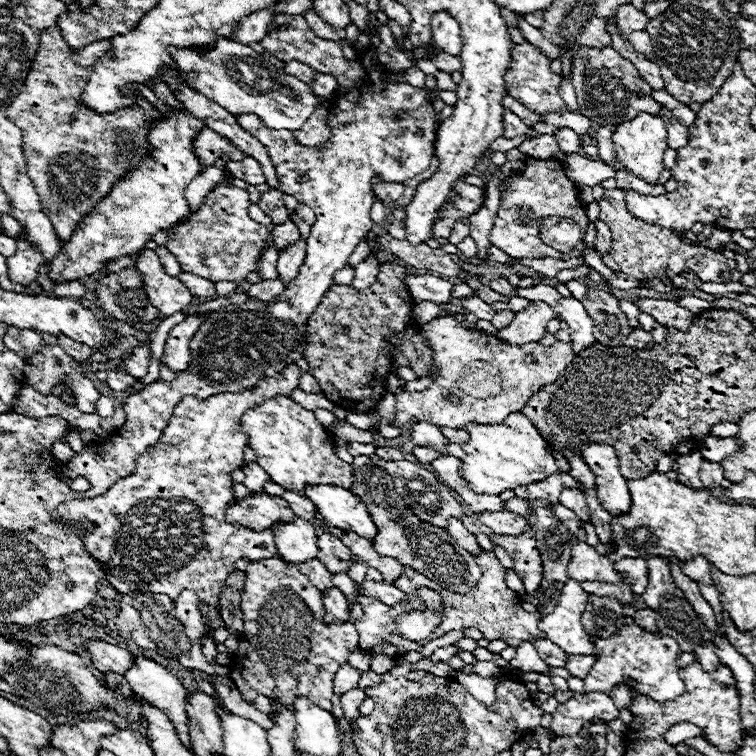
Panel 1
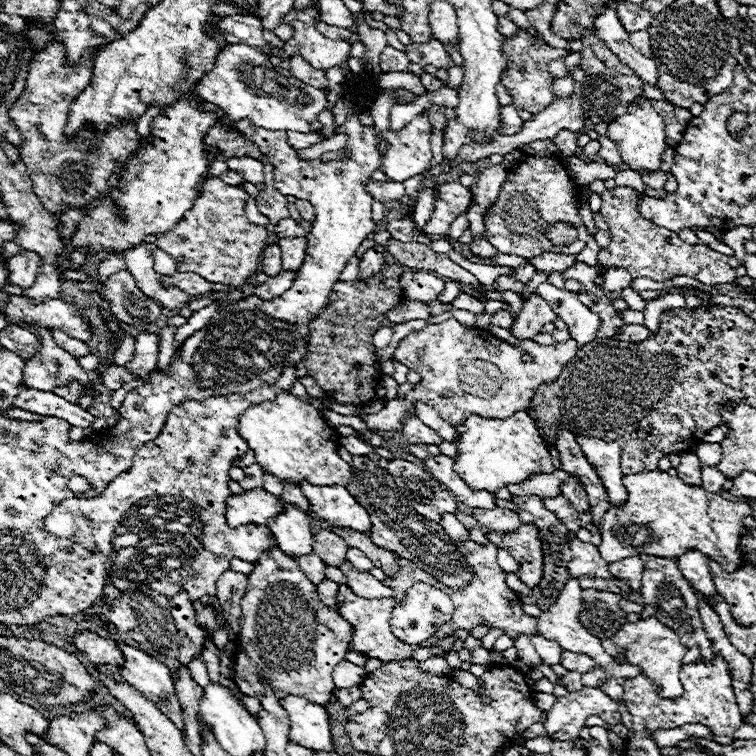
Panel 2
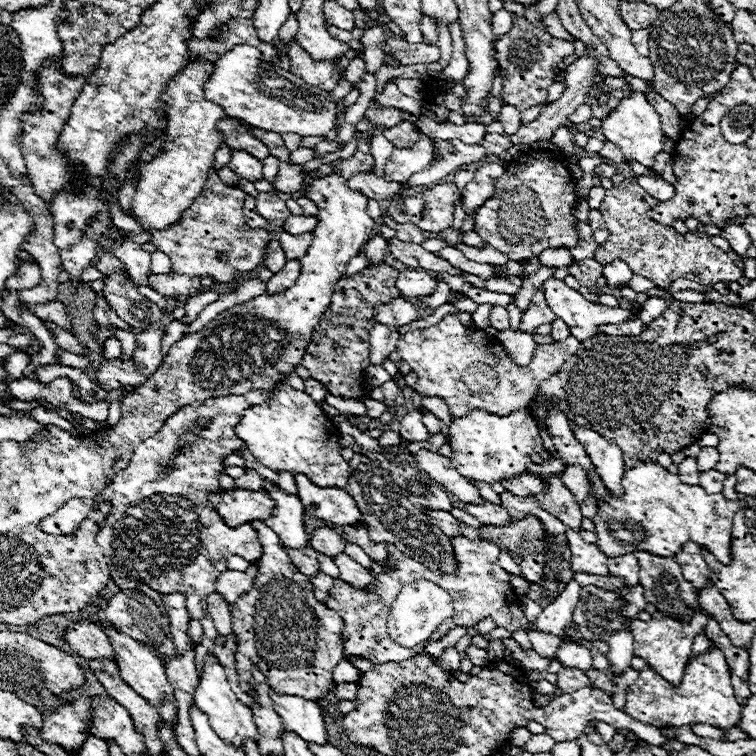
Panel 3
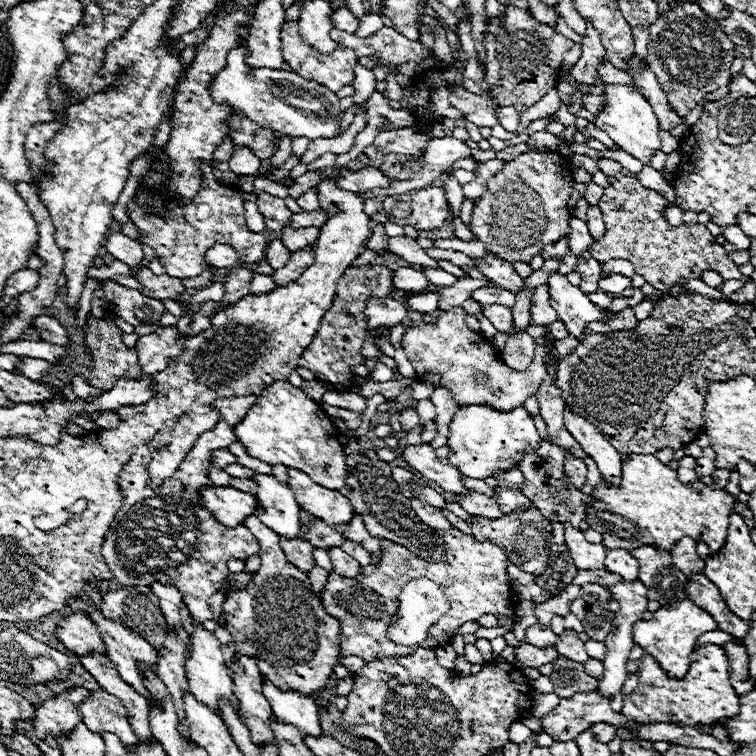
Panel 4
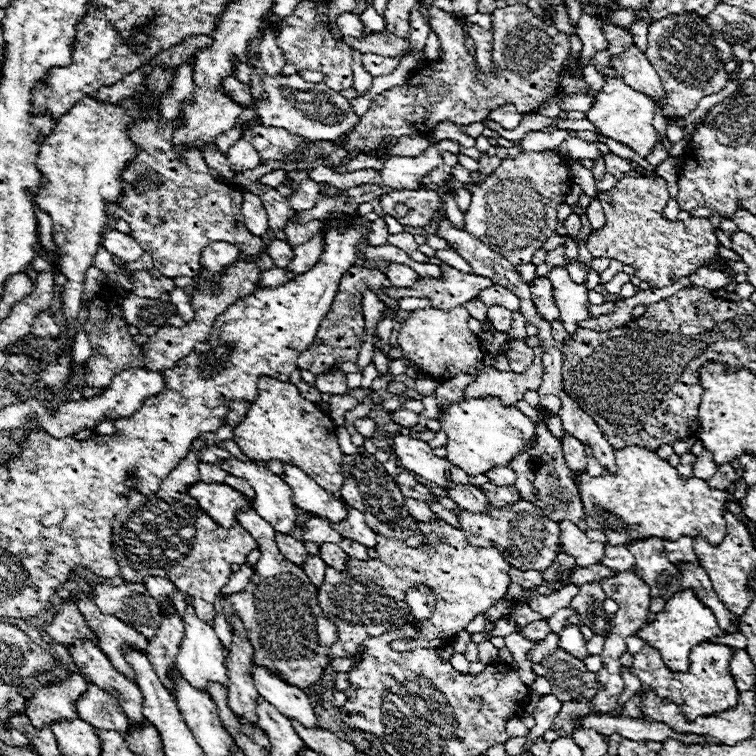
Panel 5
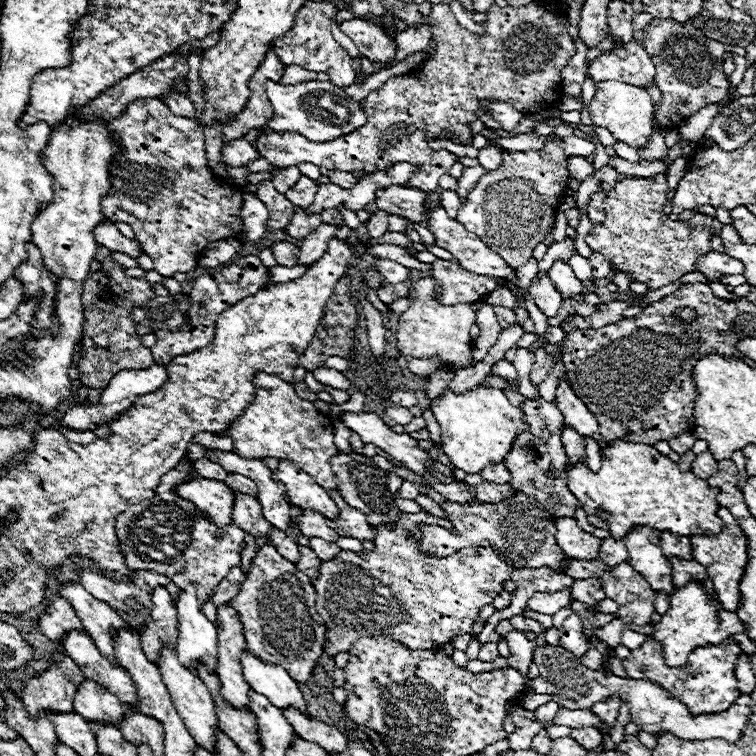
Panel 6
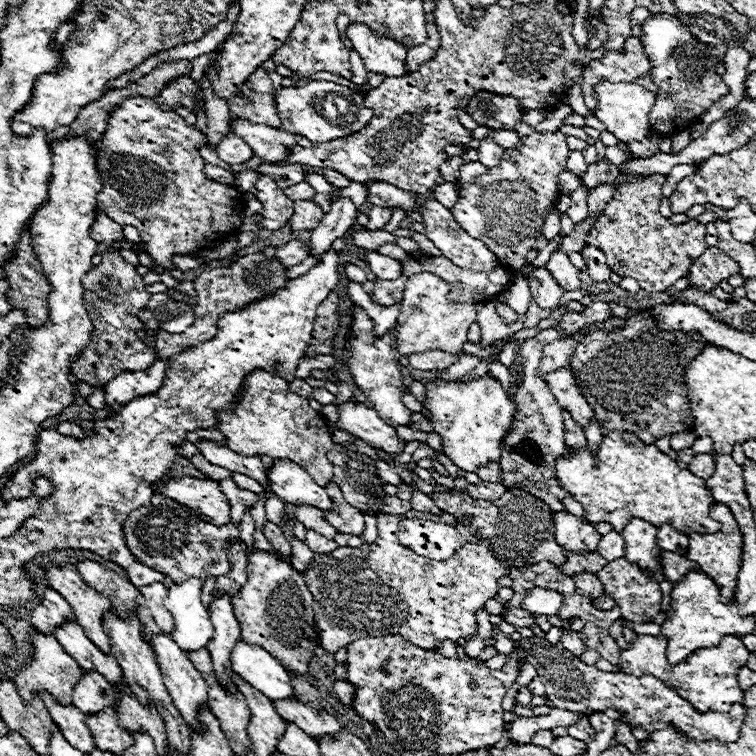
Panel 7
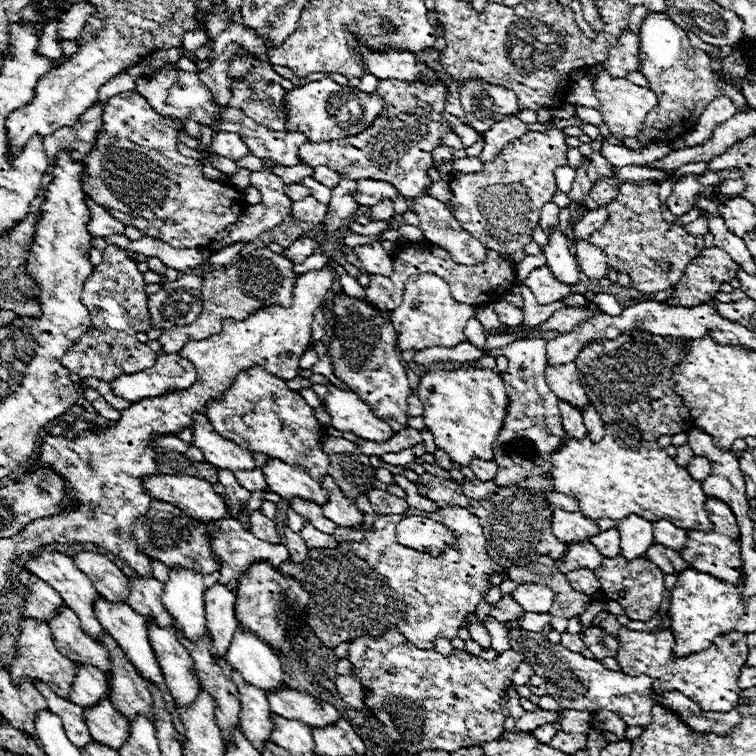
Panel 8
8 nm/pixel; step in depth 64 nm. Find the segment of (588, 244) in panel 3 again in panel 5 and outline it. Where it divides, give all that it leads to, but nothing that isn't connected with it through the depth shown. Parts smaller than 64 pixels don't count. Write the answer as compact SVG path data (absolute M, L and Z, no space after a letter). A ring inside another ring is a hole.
M570 214L568 218L566 218L566 232L568 232L568 236L578 244L578 232L582 230L582 222L580 222L580 218L576 216L576 214Z

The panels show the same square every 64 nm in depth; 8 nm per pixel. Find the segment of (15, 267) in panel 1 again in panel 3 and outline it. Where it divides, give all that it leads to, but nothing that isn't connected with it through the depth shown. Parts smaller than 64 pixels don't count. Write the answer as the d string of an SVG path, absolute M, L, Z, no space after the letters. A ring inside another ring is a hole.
M20 260L20 268L16 270L14 276L10 276L6 280L6 288L8 290L26 290L26 288L34 288L40 282L40 272L38 272L38 264L30 262L30 260Z

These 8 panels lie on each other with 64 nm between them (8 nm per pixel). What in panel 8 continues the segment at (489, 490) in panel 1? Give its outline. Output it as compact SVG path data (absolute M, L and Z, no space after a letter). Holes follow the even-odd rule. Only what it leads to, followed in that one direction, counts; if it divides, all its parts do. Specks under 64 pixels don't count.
M434 368L420 378L418 398L424 404L424 424L434 434L434 442L444 450L452 462L470 466L470 460L492 460L492 444L504 426L508 412L508 396L502 378L492 370L480 368Z

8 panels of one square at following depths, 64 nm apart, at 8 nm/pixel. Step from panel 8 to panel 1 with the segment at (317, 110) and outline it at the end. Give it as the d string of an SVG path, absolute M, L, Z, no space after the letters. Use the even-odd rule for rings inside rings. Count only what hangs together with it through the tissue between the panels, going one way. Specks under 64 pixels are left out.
M220 36L212 48L170 48L172 60L180 64L180 72L186 74L192 88L210 98L212 102L224 106L234 116L242 112L254 112L260 116L266 128L272 130L300 130L310 114L322 104L310 86L294 76L286 74L276 64L264 60L262 54L252 50L248 44L234 42Z

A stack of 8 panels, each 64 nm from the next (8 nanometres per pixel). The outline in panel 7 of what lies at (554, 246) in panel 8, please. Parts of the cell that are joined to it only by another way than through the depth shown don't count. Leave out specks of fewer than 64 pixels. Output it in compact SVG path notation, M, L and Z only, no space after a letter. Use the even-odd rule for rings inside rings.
M554 250L552 256L550 256L550 260L548 260L548 264L546 264L546 268L552 272L552 278L554 278L566 292L580 288L580 284L582 284L580 278L578 278L580 272L570 264L570 260L568 260L568 256L566 256L564 252Z

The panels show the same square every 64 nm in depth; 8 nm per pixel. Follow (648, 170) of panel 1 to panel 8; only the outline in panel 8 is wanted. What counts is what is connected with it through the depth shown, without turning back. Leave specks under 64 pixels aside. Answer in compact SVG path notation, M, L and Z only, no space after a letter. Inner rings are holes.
M598 74L598 80L594 82L594 92L596 92L596 98L600 100L600 114L602 114L602 120L604 124L608 126L610 134L618 140L624 140L624 138L636 138L640 134L640 130L644 128L644 120L646 120L646 114L656 106L656 94L648 88L642 88L642 86L636 86L624 78L612 78L610 74Z

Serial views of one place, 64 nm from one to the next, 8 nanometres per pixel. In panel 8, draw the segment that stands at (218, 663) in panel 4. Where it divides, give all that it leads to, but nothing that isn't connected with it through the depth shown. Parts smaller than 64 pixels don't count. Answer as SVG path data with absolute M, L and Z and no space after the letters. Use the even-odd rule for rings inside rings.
M170 570L170 580L164 584L164 608L174 618L176 636L182 632L186 640L200 640L208 634L204 614L204 576L196 570Z

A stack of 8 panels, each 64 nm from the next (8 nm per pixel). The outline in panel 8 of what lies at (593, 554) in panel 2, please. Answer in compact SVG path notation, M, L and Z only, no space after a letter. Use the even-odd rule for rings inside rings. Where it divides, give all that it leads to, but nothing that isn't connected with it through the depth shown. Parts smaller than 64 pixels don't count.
M552 506L552 532L558 540L564 540L564 544L578 544L580 540L596 536L598 524L580 512L564 512L562 508Z

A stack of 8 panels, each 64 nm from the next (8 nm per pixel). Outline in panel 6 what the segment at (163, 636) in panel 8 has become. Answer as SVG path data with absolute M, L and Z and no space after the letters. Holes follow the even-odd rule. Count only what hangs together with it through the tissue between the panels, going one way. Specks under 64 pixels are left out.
M164 648L162 658L160 658L160 672L164 676L164 684L180 712L180 718L184 720L186 728L190 730L190 734L194 736L196 744L202 748L208 748L208 752L214 752L216 746L216 730L218 730L218 718L216 718L216 706L212 702L212 696L208 692L208 688L202 684L200 678L194 678L180 662L176 656L176 650Z

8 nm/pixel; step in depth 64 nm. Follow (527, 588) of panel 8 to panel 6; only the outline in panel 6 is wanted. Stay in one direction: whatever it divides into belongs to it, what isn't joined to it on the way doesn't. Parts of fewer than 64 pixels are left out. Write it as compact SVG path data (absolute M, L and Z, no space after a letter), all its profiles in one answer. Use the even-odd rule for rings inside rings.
M568 588L558 590L558 592L536 592L536 594L528 600L528 608L552 616L552 614L558 612L560 608L568 606L570 600L572 600L572 592L570 592Z

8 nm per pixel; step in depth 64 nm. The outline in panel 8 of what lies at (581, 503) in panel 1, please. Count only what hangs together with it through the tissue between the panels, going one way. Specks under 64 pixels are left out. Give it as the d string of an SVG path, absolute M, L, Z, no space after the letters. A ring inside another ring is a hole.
M560 402L558 406L560 406L560 412L562 412L562 424L564 424L566 436L582 440L586 436L586 426L584 426L582 414L574 406L570 406L566 402Z

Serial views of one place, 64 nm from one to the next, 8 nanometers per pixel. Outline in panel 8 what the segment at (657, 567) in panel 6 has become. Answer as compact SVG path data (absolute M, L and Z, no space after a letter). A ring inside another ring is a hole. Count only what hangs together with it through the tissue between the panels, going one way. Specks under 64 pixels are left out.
M630 514L628 518L620 520L616 528L620 532L620 552L628 560L634 560L636 556L644 556L646 558L646 550L654 542L652 522Z

